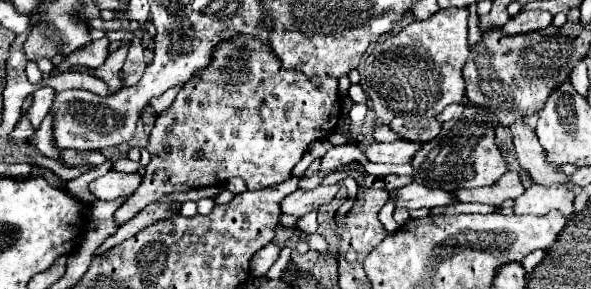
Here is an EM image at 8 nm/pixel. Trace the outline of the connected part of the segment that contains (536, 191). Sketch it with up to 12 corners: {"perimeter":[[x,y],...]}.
{"perimeter":[[532,184],[514,200],[516,214],[572,214],[568,188]]}

